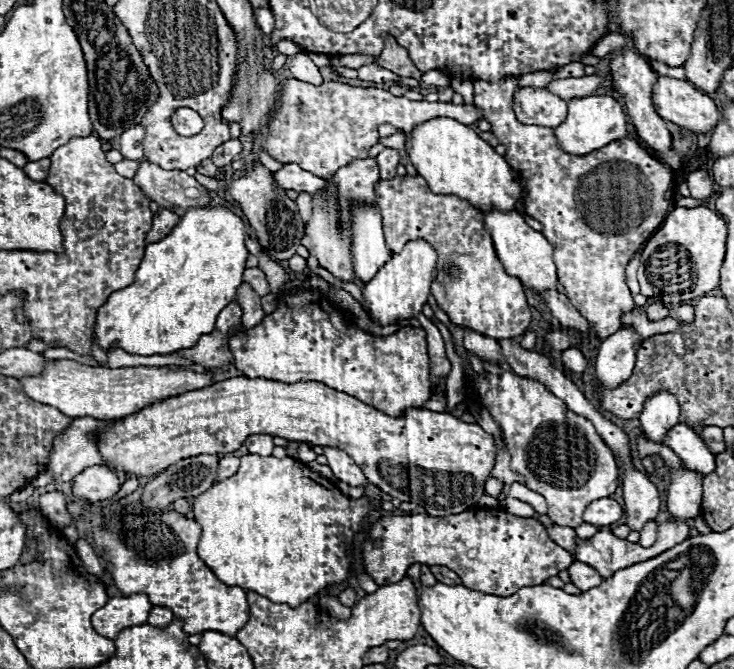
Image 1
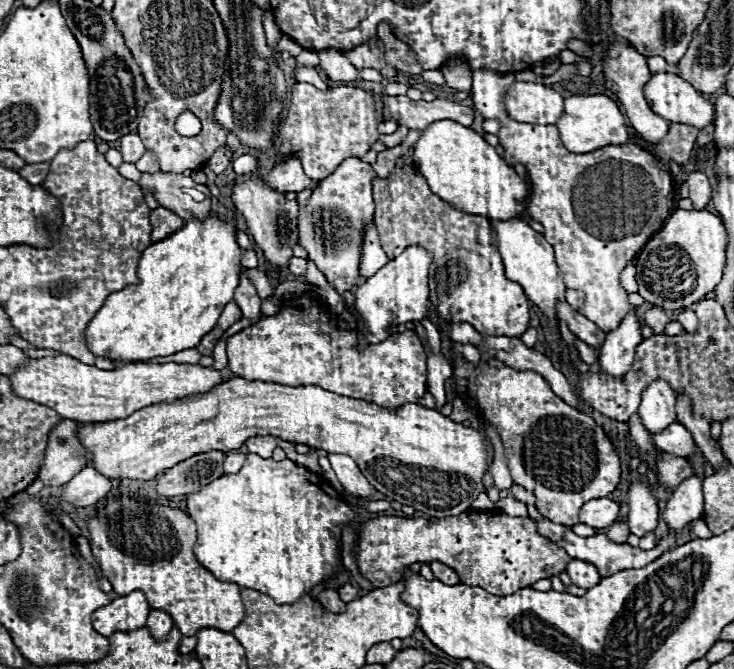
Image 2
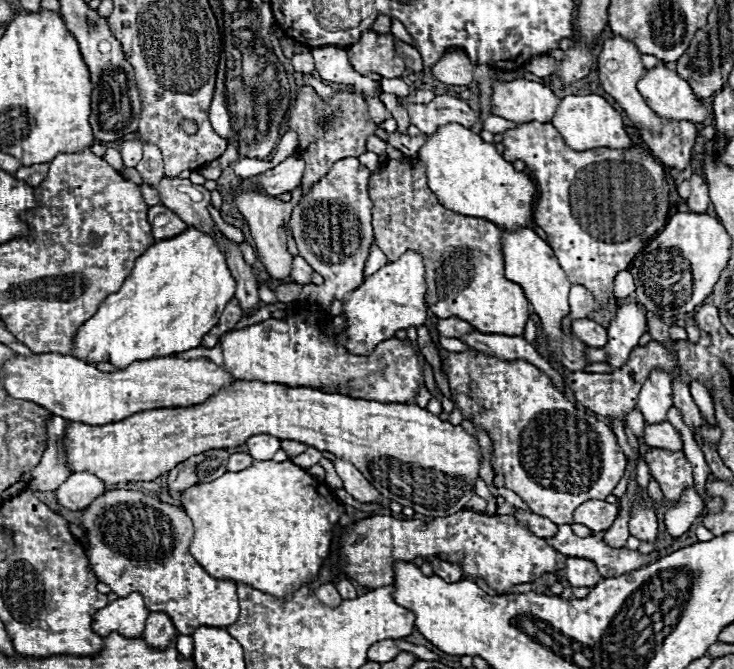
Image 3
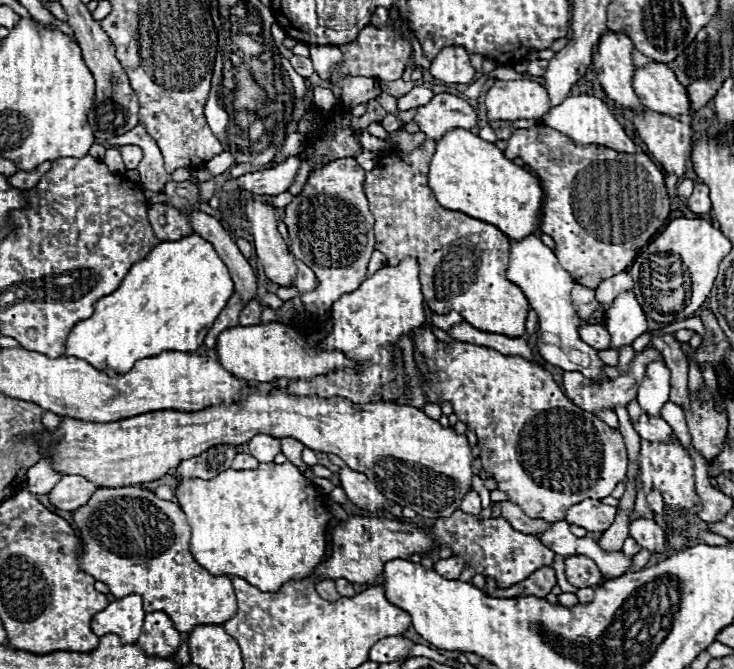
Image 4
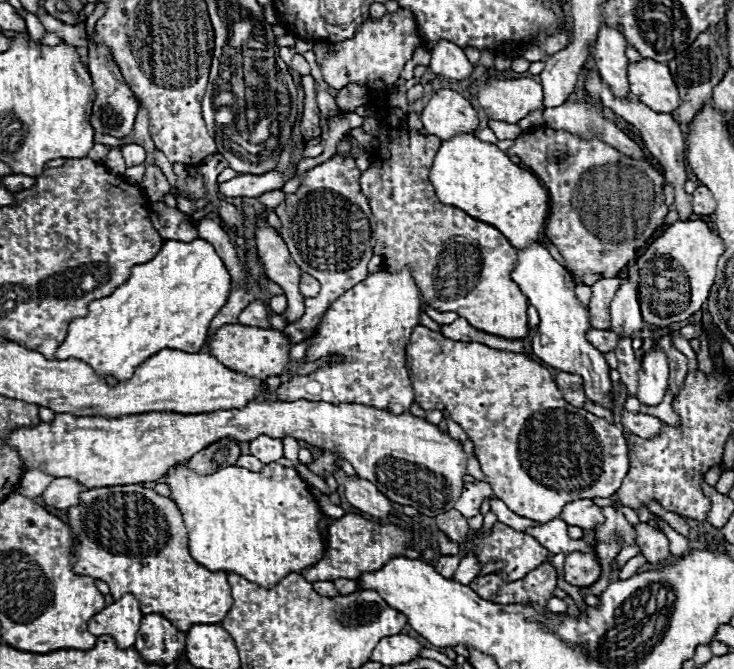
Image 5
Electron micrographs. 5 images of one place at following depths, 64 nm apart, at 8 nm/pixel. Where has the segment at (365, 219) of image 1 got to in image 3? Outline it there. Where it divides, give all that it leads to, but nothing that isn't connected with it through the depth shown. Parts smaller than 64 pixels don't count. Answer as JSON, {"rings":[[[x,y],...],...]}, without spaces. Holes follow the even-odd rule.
{"rings":[[[372,244],[372,248],[370,248],[370,256],[368,256],[368,260],[366,260],[364,274],[370,276],[370,274],[378,272],[378,268],[382,268],[382,266],[386,266],[386,264],[388,264],[388,260],[386,260],[386,256],[382,254],[382,250],[380,250],[376,244]]]}

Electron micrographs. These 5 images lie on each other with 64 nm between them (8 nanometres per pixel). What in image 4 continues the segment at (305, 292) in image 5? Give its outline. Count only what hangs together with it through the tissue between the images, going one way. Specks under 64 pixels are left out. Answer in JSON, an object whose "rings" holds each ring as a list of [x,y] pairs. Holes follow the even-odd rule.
{"rings":[[[296,260],[296,264],[298,264],[298,276],[296,276],[298,292],[304,294],[304,292],[310,292],[310,290],[316,290],[318,280],[316,280],[314,272],[310,272],[310,268],[306,268],[306,264],[302,264],[298,260]]]}

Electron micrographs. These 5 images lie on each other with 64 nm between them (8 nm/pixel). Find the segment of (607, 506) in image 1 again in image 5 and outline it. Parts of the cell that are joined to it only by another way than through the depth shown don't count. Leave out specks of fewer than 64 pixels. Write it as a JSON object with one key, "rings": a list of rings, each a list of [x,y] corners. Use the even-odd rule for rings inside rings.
{"rings":[[[584,498],[584,500],[574,500],[574,502],[568,502],[562,512],[560,512],[560,518],[570,526],[578,526],[582,530],[592,530],[594,524],[600,524],[602,522],[602,512],[600,508],[590,500],[590,498]]]}

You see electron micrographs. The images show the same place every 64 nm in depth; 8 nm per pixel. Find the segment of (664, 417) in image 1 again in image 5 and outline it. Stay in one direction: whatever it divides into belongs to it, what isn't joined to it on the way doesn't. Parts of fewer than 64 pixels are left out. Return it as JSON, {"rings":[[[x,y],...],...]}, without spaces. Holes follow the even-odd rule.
{"rings":[[[652,346],[648,352],[644,352],[640,360],[640,372],[638,372],[638,394],[636,398],[642,404],[658,404],[662,400],[666,388],[668,388],[668,362],[666,354],[658,348]]]}

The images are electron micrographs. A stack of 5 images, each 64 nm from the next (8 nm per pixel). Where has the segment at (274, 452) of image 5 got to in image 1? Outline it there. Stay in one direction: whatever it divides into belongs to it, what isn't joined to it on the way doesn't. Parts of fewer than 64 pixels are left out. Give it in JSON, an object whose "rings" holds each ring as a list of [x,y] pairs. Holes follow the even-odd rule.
{"rings":[[[252,434],[246,440],[246,448],[250,450],[250,454],[260,454],[260,456],[270,456],[274,442],[272,436],[268,434]]]}

